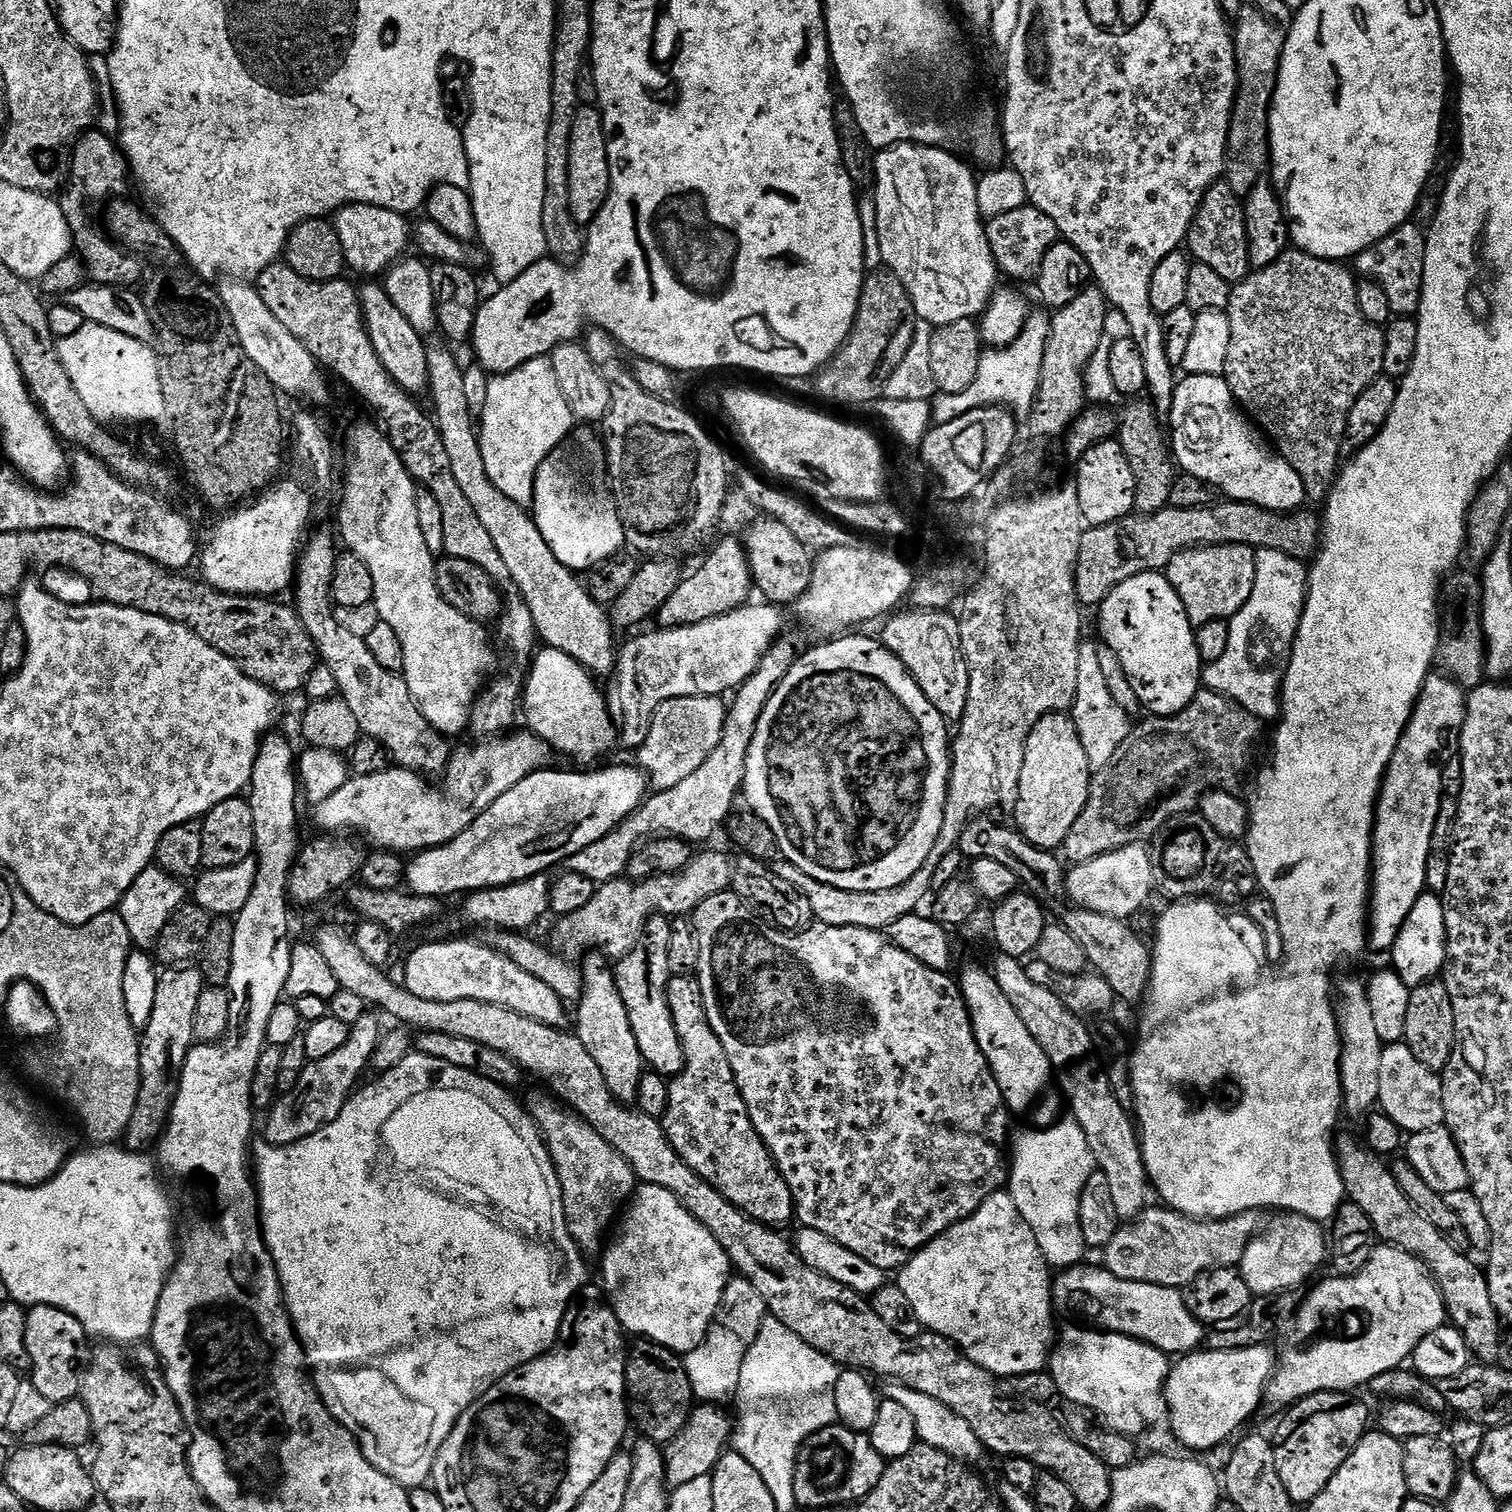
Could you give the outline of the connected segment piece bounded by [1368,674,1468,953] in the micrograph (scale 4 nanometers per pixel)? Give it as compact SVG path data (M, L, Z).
M1430 674L1424 680L1424 685L1420 691L1420 696L1416 700L1416 708L1412 711L1412 717L1408 723L1408 728L1402 734L1402 738L1398 742L1398 746L1394 750L1394 758L1390 758L1390 766L1388 773L1384 776L1384 783L1380 786L1380 798L1376 802L1376 826L1373 829L1372 843L1372 882L1370 885L1370 911L1368 914L1368 943L1374 949L1387 953L1395 945L1395 940L1399 936L1399 931L1402 930L1403 923L1410 915L1410 910L1414 908L1414 904L1418 902L1420 895L1426 892L1426 858L1432 849L1432 835L1434 834L1434 822L1438 818L1438 810L1440 809L1440 798L1444 795L1444 770L1448 763L1457 759L1460 751L1460 731L1464 728L1464 715L1466 714L1466 699L1465 689L1461 688L1455 680L1447 675Z

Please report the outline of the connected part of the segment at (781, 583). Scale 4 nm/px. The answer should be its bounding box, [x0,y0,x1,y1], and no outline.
[742,515,814,606]

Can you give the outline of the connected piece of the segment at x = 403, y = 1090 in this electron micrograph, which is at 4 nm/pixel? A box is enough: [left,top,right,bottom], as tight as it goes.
[254,1052,590,1490]

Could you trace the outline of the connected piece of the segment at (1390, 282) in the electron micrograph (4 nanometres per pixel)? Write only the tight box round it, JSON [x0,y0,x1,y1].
[1362,222,1427,318]

